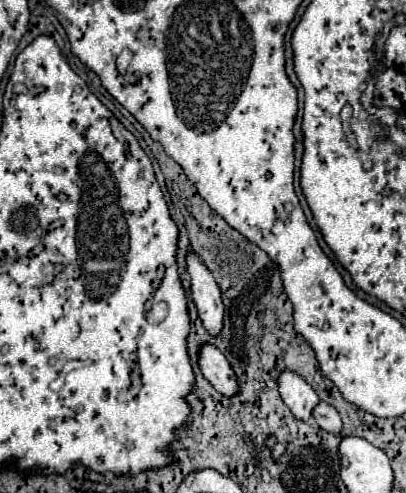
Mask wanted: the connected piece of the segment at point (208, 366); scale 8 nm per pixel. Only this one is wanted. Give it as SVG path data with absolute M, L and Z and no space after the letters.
M203 344L199 352L199 368L203 376L211 382L211 386L223 394L233 396L237 392L237 378L231 370L225 356L221 356L221 350L213 344Z

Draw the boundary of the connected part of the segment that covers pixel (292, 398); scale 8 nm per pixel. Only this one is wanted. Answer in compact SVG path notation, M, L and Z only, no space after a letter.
M283 370L279 376L279 394L281 400L285 402L285 406L301 420L309 420L311 418L311 410L315 408L315 404L319 402L319 396L315 394L315 390L295 372Z

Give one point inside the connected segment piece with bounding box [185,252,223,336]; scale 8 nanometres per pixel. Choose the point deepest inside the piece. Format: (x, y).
(204, 291)

